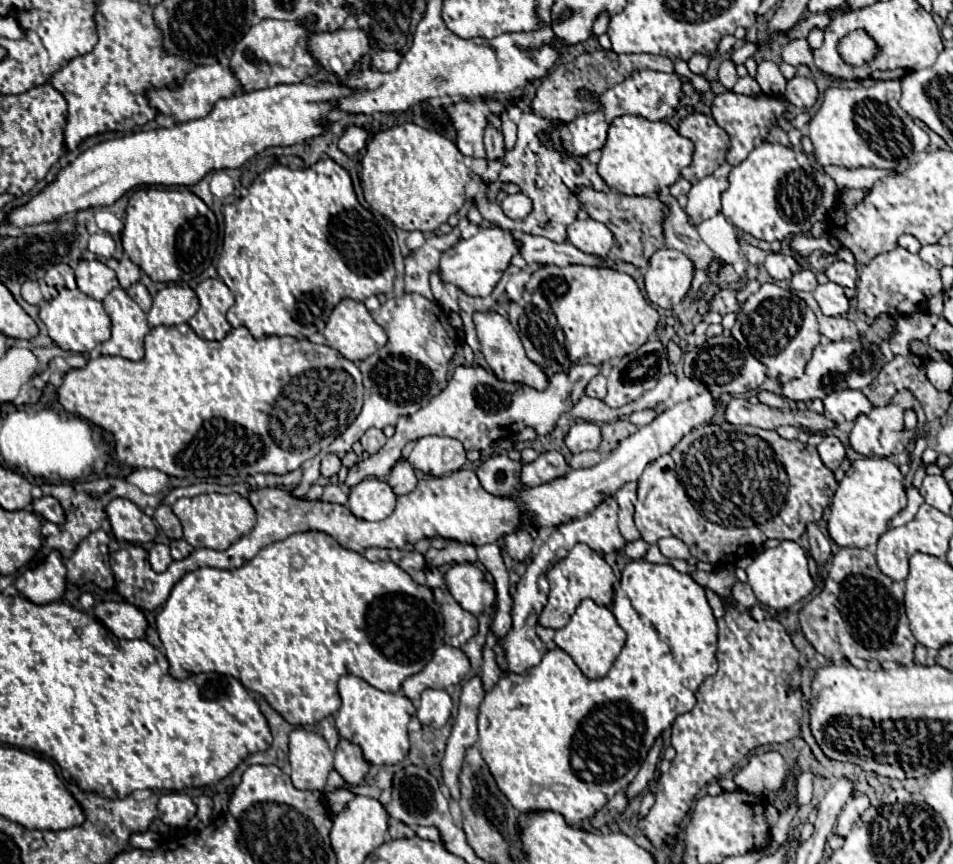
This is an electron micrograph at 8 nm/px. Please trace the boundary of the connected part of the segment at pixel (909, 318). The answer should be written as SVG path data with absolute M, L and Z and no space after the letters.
M912 313L896 319L896 325L890 333L890 349L894 355L908 355L908 343L913 339L926 342L933 328L929 319L934 319L932 313Z

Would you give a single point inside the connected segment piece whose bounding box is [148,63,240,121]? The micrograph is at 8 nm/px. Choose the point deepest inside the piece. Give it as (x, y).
(203, 86)

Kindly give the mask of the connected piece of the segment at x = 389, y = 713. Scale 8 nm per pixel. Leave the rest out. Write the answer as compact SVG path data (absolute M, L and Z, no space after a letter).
M344 675L338 681L338 693L342 697L342 705L336 713L336 727L340 737L358 743L364 751L364 757L372 765L394 765L400 763L408 751L408 721L416 713L414 703L402 693L384 693L374 689L364 679L354 675Z

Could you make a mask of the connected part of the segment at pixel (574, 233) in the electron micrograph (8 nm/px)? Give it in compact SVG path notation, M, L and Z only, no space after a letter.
M576 219L572 225L568 225L568 241L582 253L606 257L612 247L612 233L604 223L594 219Z

